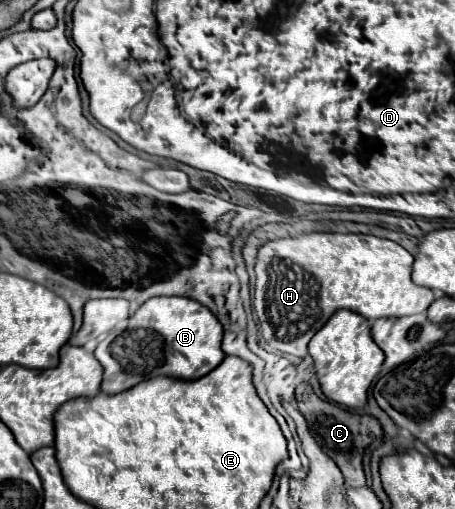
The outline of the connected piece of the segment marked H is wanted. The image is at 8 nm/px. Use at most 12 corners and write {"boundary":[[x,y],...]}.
{"boundary":[[373,235],[259,249],[253,309],[273,349],[305,357],[339,309],[423,313],[413,255]]}

